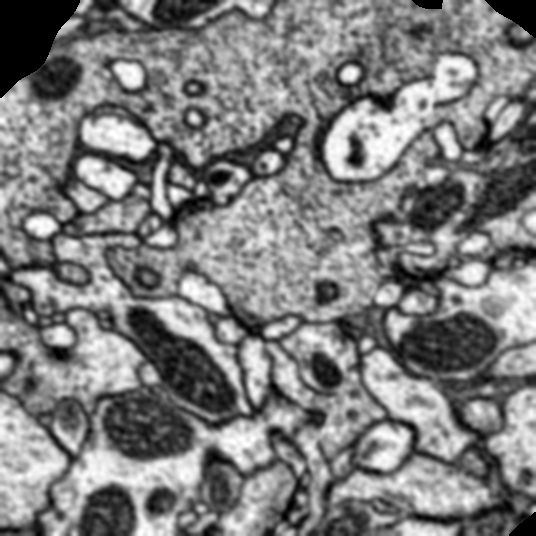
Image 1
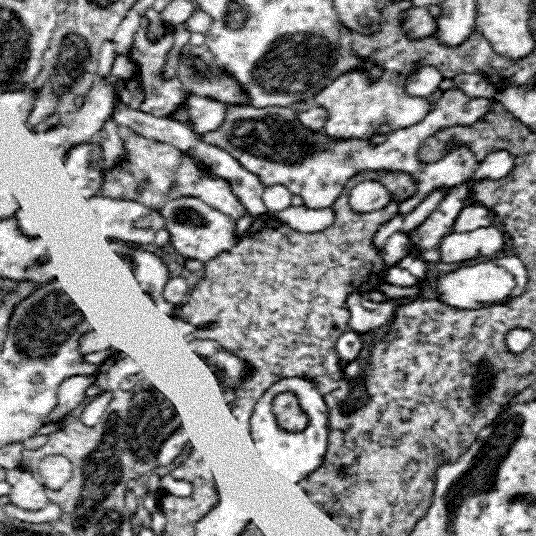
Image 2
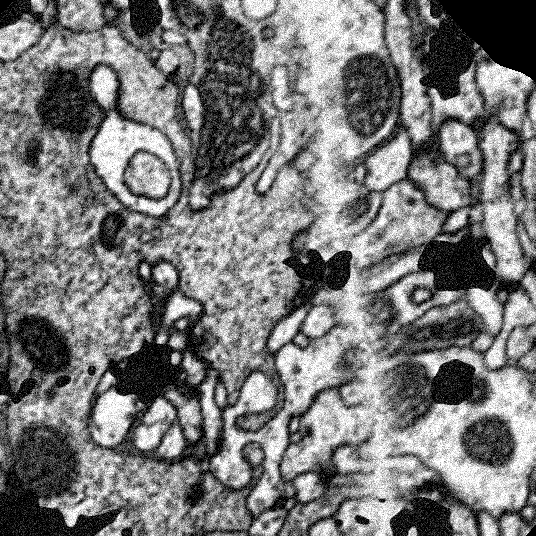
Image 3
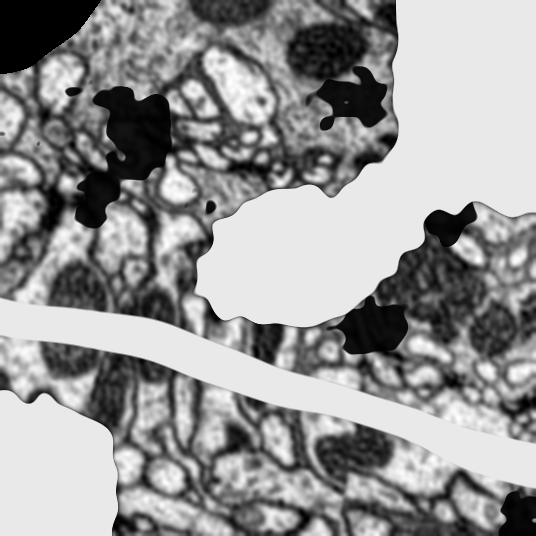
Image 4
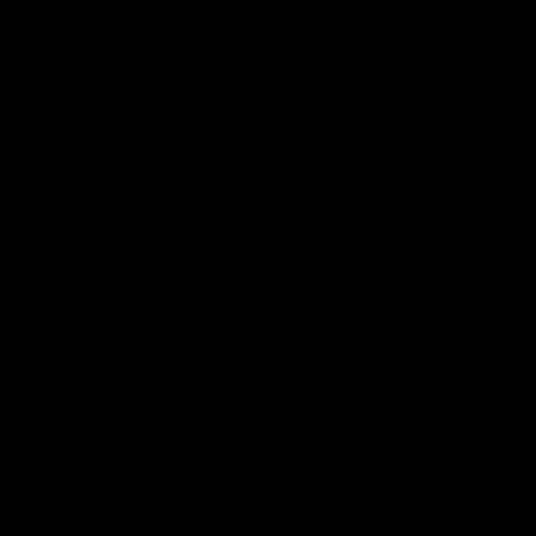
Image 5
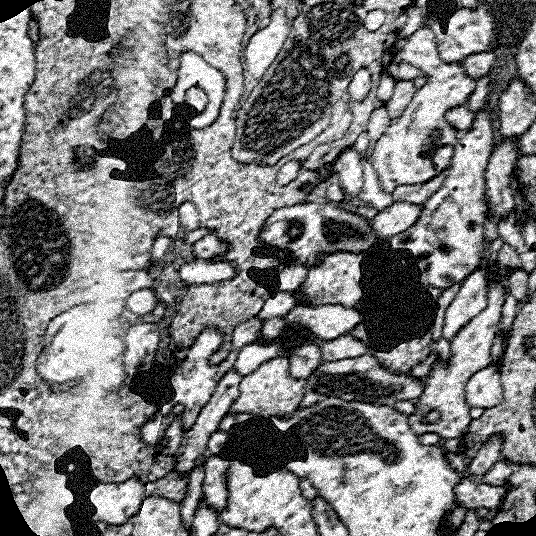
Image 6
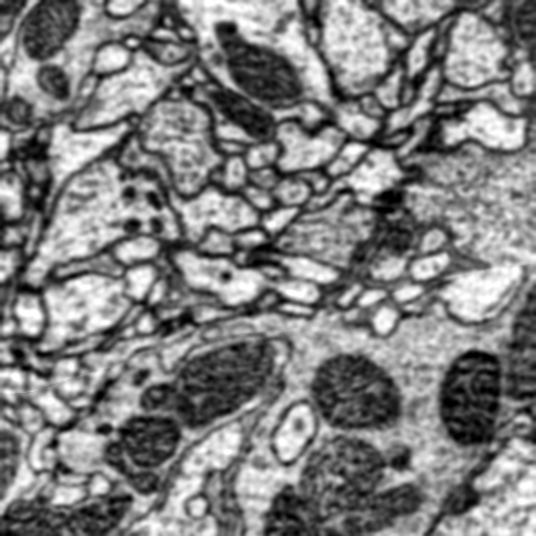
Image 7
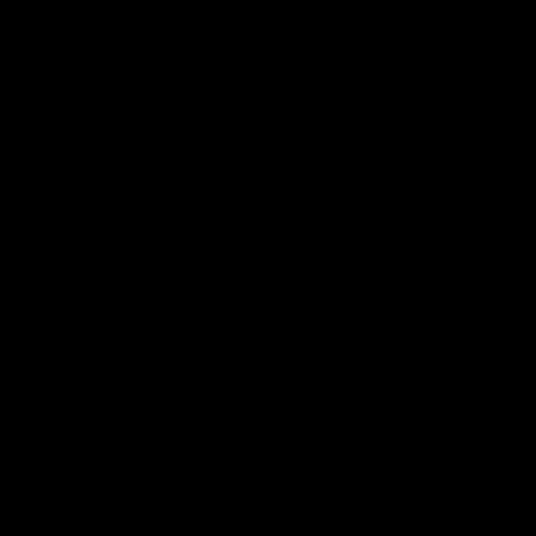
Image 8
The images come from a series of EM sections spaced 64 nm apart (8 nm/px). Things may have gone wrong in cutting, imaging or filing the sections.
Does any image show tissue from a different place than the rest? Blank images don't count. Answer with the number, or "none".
none

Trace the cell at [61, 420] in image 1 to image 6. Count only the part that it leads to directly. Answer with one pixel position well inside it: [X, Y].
[332, 532]

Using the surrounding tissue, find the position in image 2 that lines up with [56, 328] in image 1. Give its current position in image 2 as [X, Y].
[430, 87]

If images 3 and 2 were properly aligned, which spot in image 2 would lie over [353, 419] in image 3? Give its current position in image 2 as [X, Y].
[333, 102]

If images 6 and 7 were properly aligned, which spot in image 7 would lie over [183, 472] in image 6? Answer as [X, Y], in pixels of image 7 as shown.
[422, 97]

